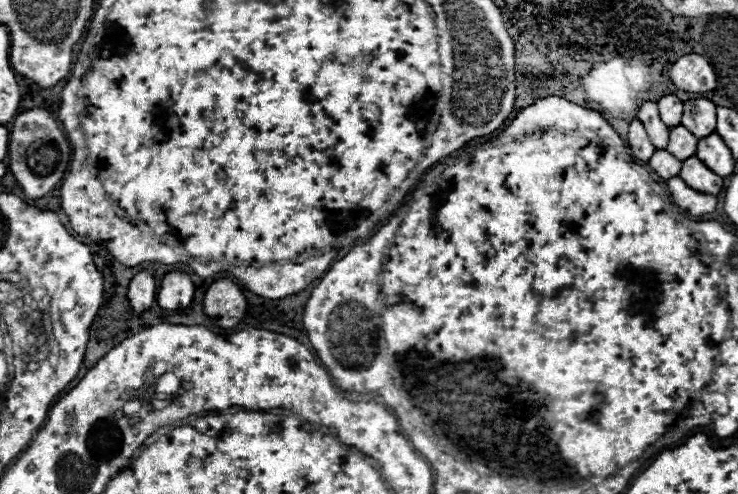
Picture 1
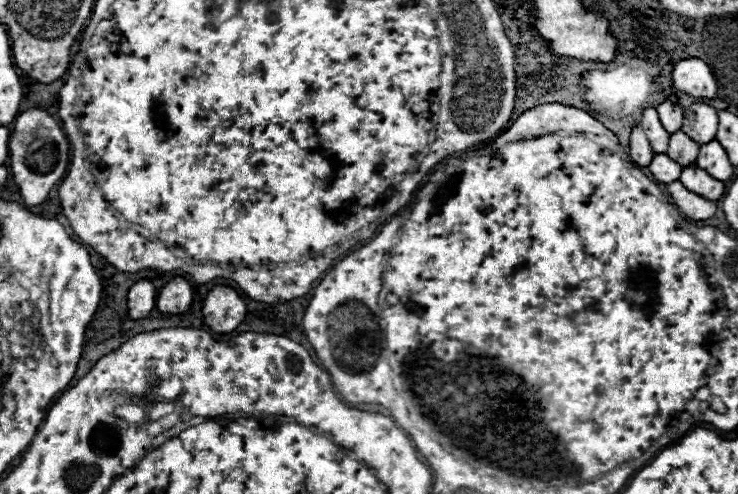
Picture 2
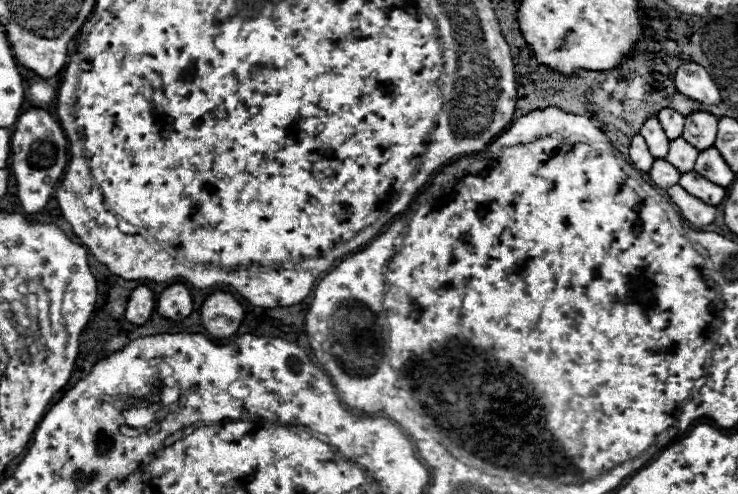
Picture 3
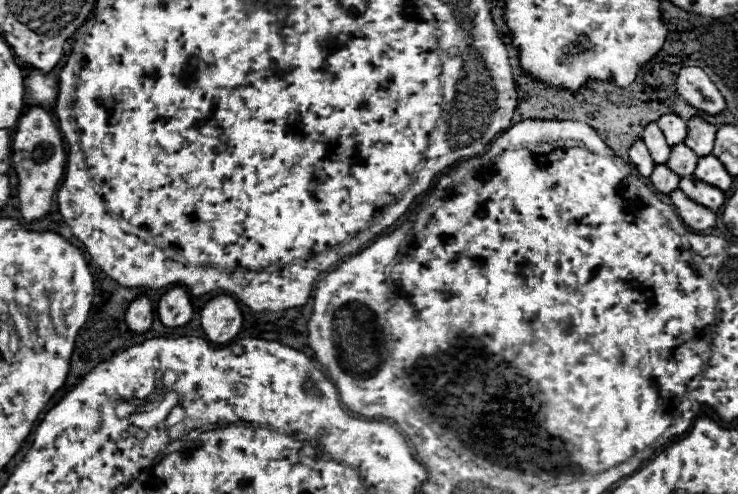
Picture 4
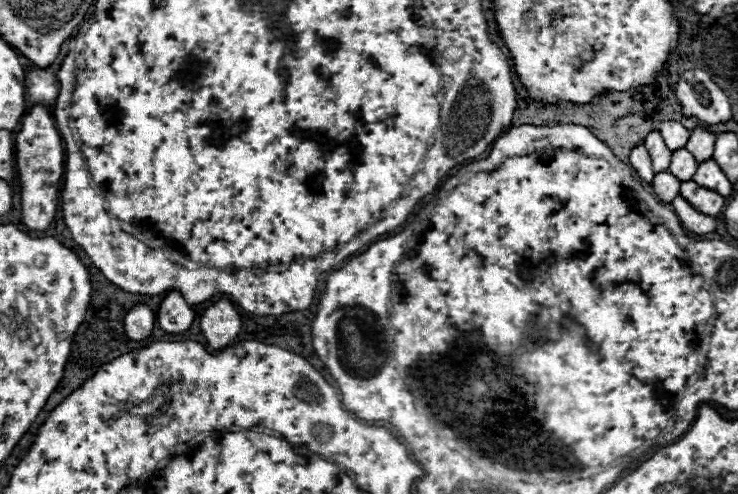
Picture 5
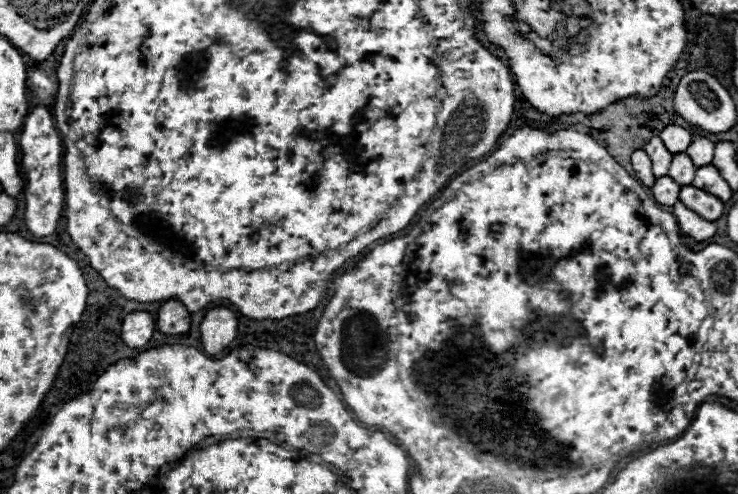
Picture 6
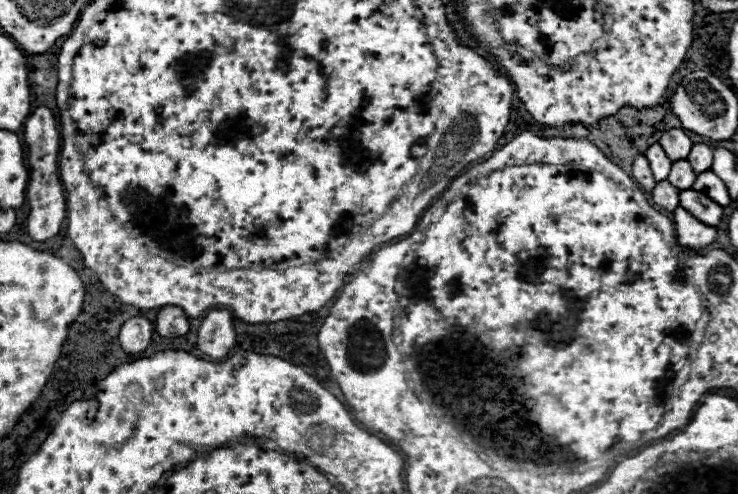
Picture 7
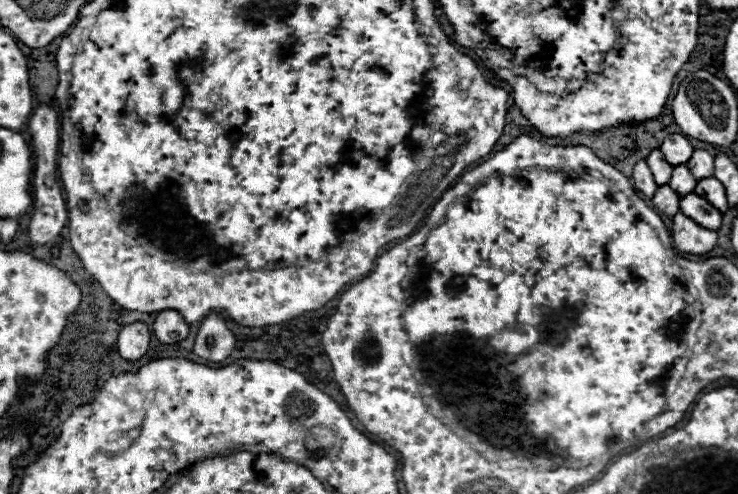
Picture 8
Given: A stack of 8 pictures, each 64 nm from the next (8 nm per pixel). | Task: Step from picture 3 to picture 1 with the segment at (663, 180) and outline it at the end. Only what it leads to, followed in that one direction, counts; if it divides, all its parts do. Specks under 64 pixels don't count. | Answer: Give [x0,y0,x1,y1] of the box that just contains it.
[648,150,682,180]

